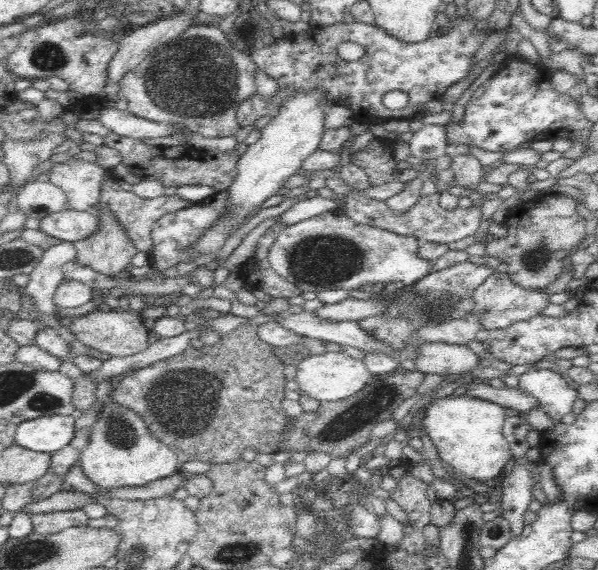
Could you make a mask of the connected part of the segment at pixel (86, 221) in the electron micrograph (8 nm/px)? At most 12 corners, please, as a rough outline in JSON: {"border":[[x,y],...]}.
{"border":[[66,208],[44,216],[39,229],[74,244],[98,229],[97,216]]}

